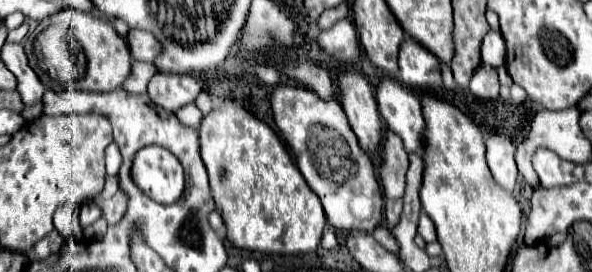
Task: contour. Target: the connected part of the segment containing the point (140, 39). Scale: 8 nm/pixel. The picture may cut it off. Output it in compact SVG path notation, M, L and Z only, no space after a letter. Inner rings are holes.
M130 29L128 31L128 47L130 47L130 53L136 61L150 61L150 63L162 51L162 45L156 41L156 37L144 29Z

